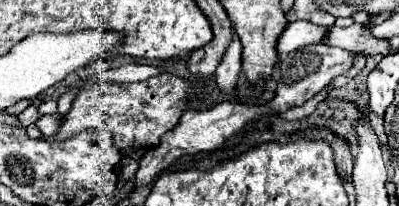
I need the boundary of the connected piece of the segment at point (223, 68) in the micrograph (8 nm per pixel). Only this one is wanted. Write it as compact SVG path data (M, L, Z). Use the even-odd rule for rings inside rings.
M234 31L230 45L226 47L224 57L220 59L220 65L216 69L216 83L220 85L220 89L224 89L226 93L230 93L236 87L238 81L238 73L242 67L242 59L240 59L240 41L238 35Z

